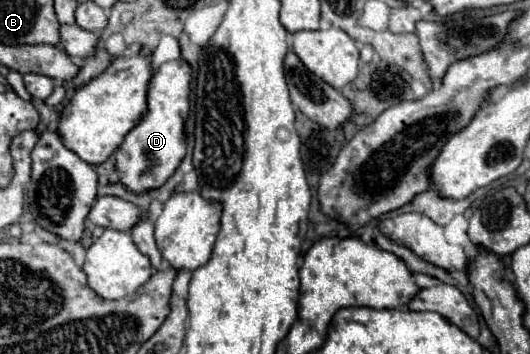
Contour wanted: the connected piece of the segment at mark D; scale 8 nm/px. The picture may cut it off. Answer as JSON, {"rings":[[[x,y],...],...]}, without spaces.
{"rings":[[[175,59],[163,63],[151,83],[149,83],[149,109],[141,123],[131,129],[115,151],[117,171],[121,183],[135,191],[145,193],[149,189],[161,187],[185,157],[185,119],[189,115],[189,85],[191,85],[191,65],[185,59]]]}

